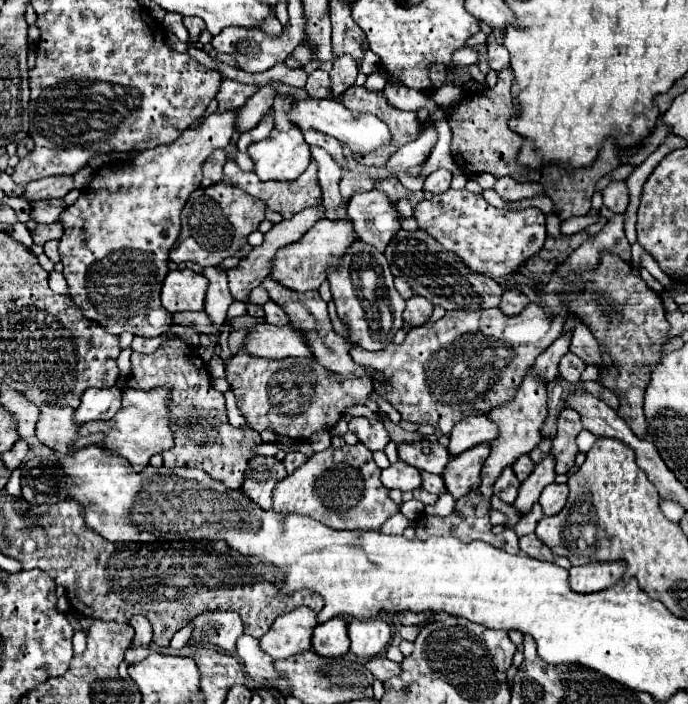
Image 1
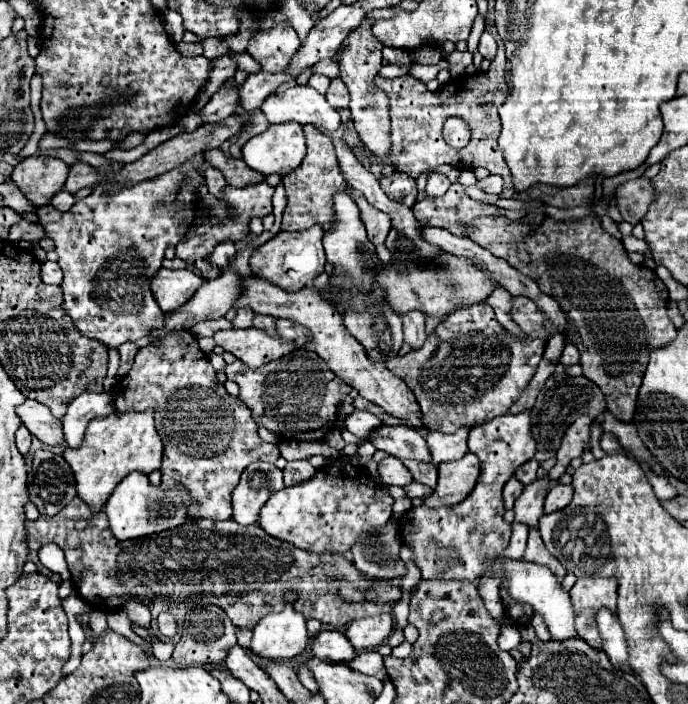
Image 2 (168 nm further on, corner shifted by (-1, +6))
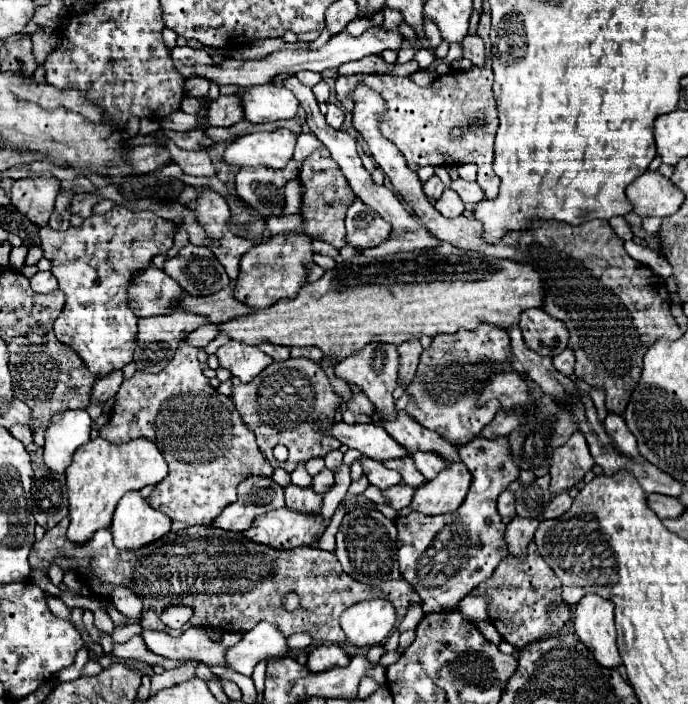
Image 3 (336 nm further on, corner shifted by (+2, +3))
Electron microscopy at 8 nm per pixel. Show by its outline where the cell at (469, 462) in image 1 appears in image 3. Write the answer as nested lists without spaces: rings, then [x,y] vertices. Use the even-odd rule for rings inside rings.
[[[463,462],[449,464],[433,480],[425,482],[421,488],[415,490],[409,508],[413,512],[429,516],[453,512],[463,504],[469,484],[471,484],[471,474],[467,472],[465,464]]]

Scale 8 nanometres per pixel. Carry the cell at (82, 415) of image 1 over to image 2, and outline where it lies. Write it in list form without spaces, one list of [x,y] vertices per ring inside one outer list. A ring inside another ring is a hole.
[[[84,391],[80,397],[76,397],[66,415],[62,417],[64,423],[64,437],[68,447],[76,447],[82,441],[84,429],[92,417],[106,417],[114,413],[114,397],[108,391],[92,393]]]

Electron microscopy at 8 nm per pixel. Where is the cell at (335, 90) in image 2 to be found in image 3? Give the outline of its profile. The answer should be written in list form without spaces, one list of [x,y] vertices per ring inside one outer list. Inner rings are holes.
[[[327,104],[327,124],[331,126],[331,128],[335,128],[335,130],[339,130],[341,128],[341,124],[343,124],[343,110],[341,110],[341,106],[339,104]]]

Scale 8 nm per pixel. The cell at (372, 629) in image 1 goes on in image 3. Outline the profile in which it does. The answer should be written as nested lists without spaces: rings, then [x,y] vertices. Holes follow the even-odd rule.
[[[385,598],[357,602],[341,614],[341,628],[355,646],[383,644],[395,622],[395,608]]]

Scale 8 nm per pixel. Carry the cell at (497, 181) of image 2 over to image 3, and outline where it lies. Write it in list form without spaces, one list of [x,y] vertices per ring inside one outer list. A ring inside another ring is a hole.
[[[457,178],[457,180],[453,180],[453,182],[449,184],[449,188],[455,190],[455,192],[461,196],[463,202],[475,204],[475,202],[479,202],[479,200],[485,198],[485,194],[483,194],[483,190],[481,190],[481,186],[479,186],[477,182],[467,182],[467,180]]]

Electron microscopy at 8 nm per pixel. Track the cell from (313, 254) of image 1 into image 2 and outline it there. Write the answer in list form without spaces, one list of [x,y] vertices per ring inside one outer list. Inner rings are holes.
[[[312,225],[310,229],[302,231],[280,231],[276,237],[272,237],[268,243],[260,245],[252,257],[250,267],[254,275],[260,275],[268,279],[270,283],[282,287],[284,291],[300,291],[306,285],[312,285],[312,281],[324,273],[324,249],[322,249],[322,225]]]

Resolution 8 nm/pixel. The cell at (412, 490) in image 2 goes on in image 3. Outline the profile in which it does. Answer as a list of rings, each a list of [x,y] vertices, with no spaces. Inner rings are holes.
[[[397,484],[393,488],[383,490],[383,498],[387,500],[387,504],[393,510],[403,510],[403,508],[409,506],[409,502],[413,498],[413,488],[407,486],[407,484]]]

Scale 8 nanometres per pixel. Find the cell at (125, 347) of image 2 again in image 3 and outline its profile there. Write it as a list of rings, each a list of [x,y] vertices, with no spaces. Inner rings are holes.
[[[115,370],[109,376],[97,380],[93,390],[91,390],[91,404],[103,404],[103,402],[107,402],[111,396],[117,394],[121,382],[123,382],[123,372],[121,370]]]

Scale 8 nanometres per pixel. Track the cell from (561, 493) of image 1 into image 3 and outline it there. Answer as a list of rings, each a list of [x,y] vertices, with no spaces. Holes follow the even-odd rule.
[[[561,492],[559,496],[555,496],[553,500],[551,500],[551,504],[547,506],[547,510],[543,512],[543,518],[545,520],[549,520],[549,518],[559,518],[561,514],[565,514],[569,508],[571,508],[571,496],[567,494],[567,492]]]

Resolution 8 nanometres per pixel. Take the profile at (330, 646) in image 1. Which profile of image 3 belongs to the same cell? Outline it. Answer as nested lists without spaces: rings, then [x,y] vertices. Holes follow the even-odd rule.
[[[321,644],[317,648],[313,648],[309,652],[309,662],[307,662],[307,668],[311,672],[325,672],[329,668],[335,668],[335,666],[345,666],[349,664],[349,656],[335,644]]]

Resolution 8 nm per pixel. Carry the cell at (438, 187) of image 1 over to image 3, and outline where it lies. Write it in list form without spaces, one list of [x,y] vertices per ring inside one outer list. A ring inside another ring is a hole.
[[[431,176],[431,178],[423,184],[423,190],[425,190],[427,198],[429,198],[431,202],[435,202],[435,200],[439,200],[439,198],[441,198],[441,194],[443,194],[445,186],[443,186],[443,182],[441,182],[437,176]]]

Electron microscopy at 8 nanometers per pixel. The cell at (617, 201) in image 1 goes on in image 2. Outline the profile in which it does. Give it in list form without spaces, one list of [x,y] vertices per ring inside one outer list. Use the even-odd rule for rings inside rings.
[[[632,179],[616,189],[616,207],[622,213],[622,219],[636,225],[644,217],[644,211],[652,203],[654,189],[650,179]]]

